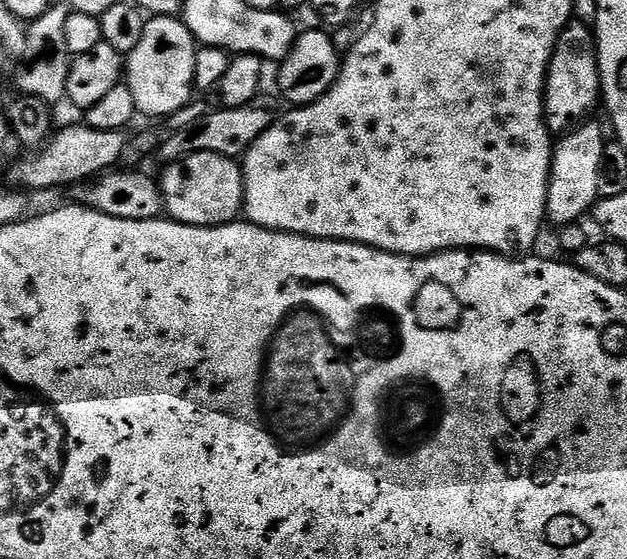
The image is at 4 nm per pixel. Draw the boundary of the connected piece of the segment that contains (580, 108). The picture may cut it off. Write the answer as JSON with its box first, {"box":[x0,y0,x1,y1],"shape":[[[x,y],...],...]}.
{"box":[543,20,601,136],"shape":[[[572,20],[567,23],[565,29],[559,33],[559,39],[555,45],[555,51],[551,57],[551,62],[547,65],[547,84],[543,87],[543,119],[547,121],[547,128],[551,131],[552,135],[562,136],[564,134],[570,134],[572,130],[576,130],[577,127],[583,125],[584,122],[588,121],[592,117],[591,114],[595,110],[595,105],[598,107],[601,102],[601,87],[599,85],[599,45],[595,42],[594,29],[588,23],[581,22],[578,20]]]}

